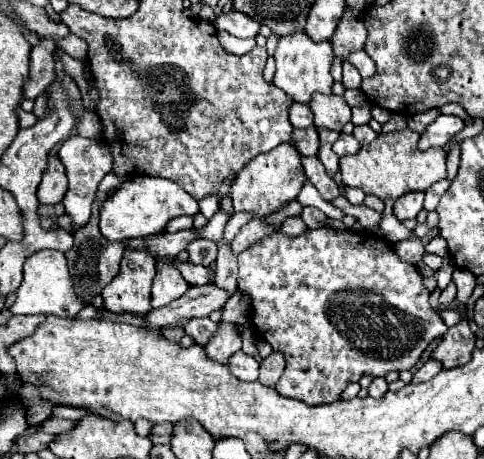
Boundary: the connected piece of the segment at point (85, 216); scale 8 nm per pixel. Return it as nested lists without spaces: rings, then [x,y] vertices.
[[[76,135],[76,137],[70,137],[62,143],[58,157],[60,157],[60,161],[66,169],[66,177],[68,177],[68,191],[64,195],[62,205],[66,209],[66,215],[72,219],[72,225],[84,227],[90,219],[90,213],[92,213],[90,209],[92,209],[92,201],[96,197],[98,183],[102,181],[102,177],[106,173],[112,171],[112,153],[104,143]]]

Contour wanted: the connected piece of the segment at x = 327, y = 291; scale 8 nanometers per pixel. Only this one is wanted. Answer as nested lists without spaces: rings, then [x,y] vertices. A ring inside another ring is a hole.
[[[320,225],[316,229],[306,229],[302,235],[298,237],[288,237],[282,231],[274,231],[272,235],[264,237],[262,241],[254,243],[252,247],[248,247],[246,251],[240,253],[238,257],[238,289],[244,291],[250,297],[250,305],[252,305],[252,313],[250,313],[250,323],[252,327],[256,327],[258,335],[272,345],[272,349],[280,351],[286,359],[286,369],[282,373],[282,377],[276,383],[276,391],[282,397],[292,397],[292,399],[300,399],[308,405],[320,405],[320,403],[332,403],[336,399],[340,399],[340,393],[346,389],[348,383],[352,381],[360,381],[360,377],[370,375],[370,377],[384,377],[388,371],[404,371],[404,369],[412,369],[422,351],[428,347],[430,341],[434,341],[436,337],[442,337],[446,333],[446,325],[440,319],[438,311],[430,309],[428,303],[428,289],[422,285],[422,275],[416,271],[416,267],[412,263],[402,261],[392,243],[388,243],[384,237],[372,233],[372,231],[338,231],[332,229],[328,225]]]

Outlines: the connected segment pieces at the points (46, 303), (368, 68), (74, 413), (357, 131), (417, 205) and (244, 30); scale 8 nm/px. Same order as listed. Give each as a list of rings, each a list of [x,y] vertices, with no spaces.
[[[42,249],[32,253],[24,263],[24,279],[20,289],[16,291],[16,301],[12,303],[10,311],[14,315],[36,315],[36,313],[52,313],[58,317],[76,317],[82,309],[82,301],[72,293],[72,281],[66,265],[66,257],[62,251]]]
[[[354,51],[354,53],[350,53],[348,61],[360,71],[360,75],[362,75],[364,79],[366,79],[366,77],[372,77],[374,71],[376,71],[374,61],[372,61],[372,59],[368,57],[368,53],[364,53],[364,51]]]
[[[60,405],[54,409],[54,417],[64,417],[64,419],[80,419],[80,417],[86,417],[90,413],[90,409],[84,409],[84,407],[66,407],[66,405]]]
[[[370,125],[354,127],[354,133],[352,133],[352,135],[356,137],[356,141],[358,141],[360,145],[368,145],[368,143],[372,143],[372,141],[378,137],[378,133],[376,133],[376,131],[372,131],[372,127],[370,127]]]
[[[406,193],[394,203],[394,215],[398,221],[414,219],[424,205],[424,193]]]
[[[228,11],[228,13],[224,13],[222,17],[218,17],[218,19],[214,21],[214,25],[216,25],[218,31],[224,29],[224,31],[228,31],[230,35],[242,37],[242,39],[256,37],[258,31],[260,31],[260,23],[252,21],[250,17],[244,17],[244,15],[238,13],[238,11]]]

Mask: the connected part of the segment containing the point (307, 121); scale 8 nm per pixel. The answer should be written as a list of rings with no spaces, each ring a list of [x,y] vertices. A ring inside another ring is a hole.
[[[292,103],[290,107],[290,123],[296,129],[304,129],[312,125],[312,111],[308,111],[306,103]]]

